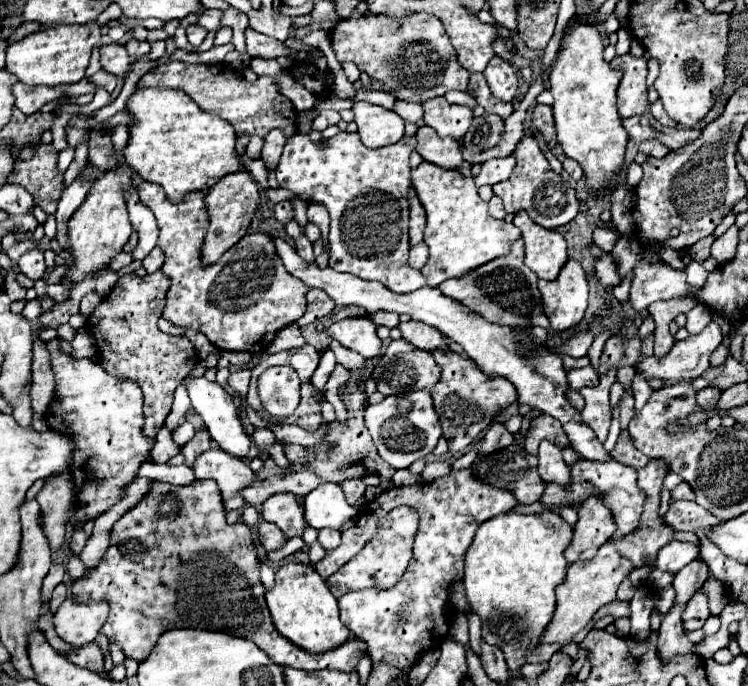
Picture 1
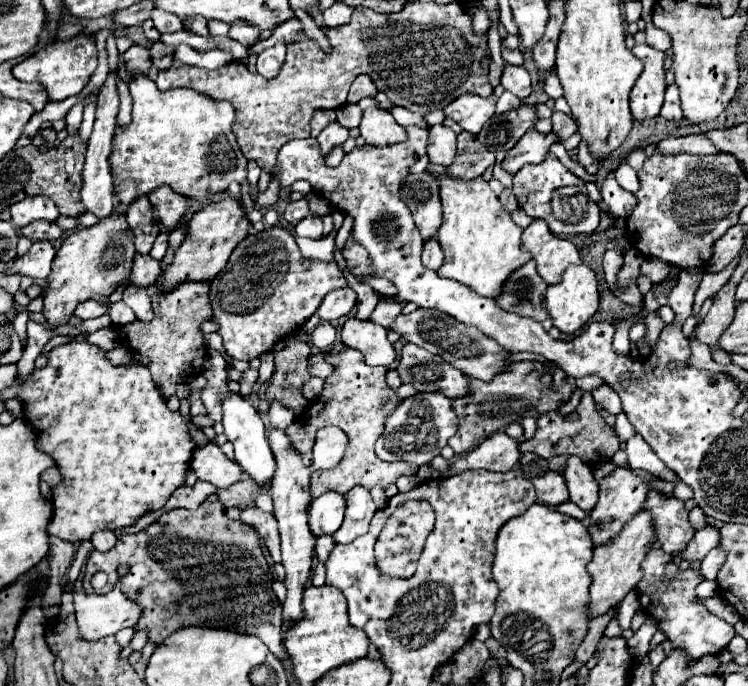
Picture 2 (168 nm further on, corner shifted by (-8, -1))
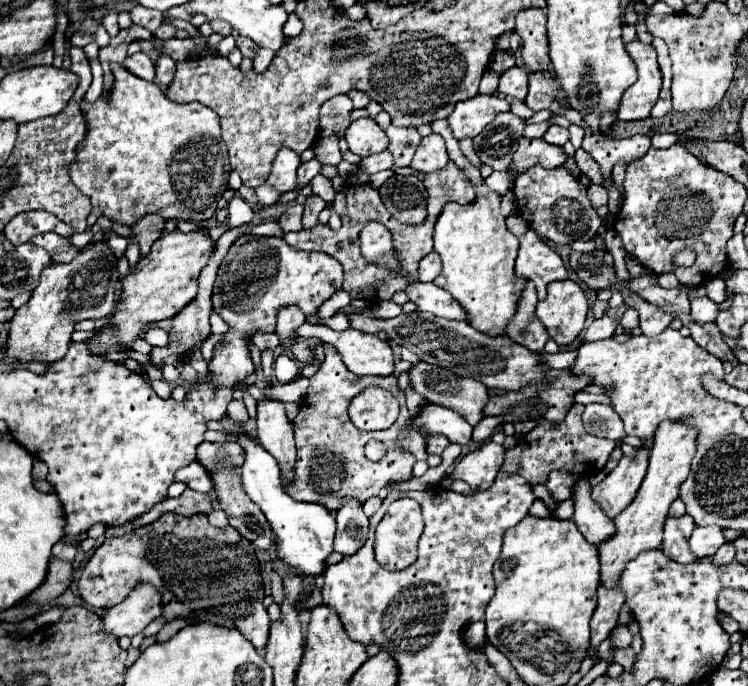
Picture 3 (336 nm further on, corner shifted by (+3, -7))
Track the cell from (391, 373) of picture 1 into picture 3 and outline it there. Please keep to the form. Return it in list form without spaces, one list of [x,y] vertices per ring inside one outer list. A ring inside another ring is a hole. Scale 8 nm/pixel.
[[[418,362],[410,368],[410,384],[418,394],[428,398],[432,404],[440,404],[440,406],[446,406],[446,408],[452,408],[454,412],[458,412],[462,418],[466,418],[466,422],[470,426],[476,426],[484,418],[484,406],[488,404],[490,392],[482,382],[478,382],[474,378],[462,378],[440,366]]]

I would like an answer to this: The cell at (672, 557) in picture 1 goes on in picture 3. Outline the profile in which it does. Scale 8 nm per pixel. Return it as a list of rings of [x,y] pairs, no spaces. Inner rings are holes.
[[[706,526],[706,528],[696,528],[692,538],[690,538],[690,550],[696,556],[708,558],[714,556],[716,550],[726,542],[724,530],[720,526]]]

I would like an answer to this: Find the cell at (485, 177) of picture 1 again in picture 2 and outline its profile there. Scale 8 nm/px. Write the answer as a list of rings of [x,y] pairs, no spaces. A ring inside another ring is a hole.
[[[527,130],[525,136],[517,142],[517,146],[505,156],[501,166],[509,172],[515,174],[523,164],[539,164],[543,156],[549,152],[549,146],[557,142],[557,136],[551,134],[539,134],[537,130]]]

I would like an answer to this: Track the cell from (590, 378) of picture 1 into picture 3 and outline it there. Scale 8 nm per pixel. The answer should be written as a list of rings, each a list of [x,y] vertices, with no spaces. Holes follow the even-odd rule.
[[[588,404],[582,414],[582,422],[586,432],[592,436],[610,438],[610,440],[622,440],[626,436],[624,424],[612,406]]]

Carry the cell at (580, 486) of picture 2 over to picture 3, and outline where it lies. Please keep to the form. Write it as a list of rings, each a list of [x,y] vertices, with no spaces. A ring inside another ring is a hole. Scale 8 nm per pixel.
[[[582,478],[574,490],[574,522],[590,544],[602,544],[616,534],[614,520],[608,518],[602,508],[590,498],[588,478]]]

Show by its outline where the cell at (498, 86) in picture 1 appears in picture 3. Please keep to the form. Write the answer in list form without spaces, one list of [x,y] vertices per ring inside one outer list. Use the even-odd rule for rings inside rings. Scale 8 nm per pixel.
[[[510,68],[500,76],[500,86],[498,86],[500,96],[512,96],[518,100],[524,100],[528,94],[528,72],[524,68]]]

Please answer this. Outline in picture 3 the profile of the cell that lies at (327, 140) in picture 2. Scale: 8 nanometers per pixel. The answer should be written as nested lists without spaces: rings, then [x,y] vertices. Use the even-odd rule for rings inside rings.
[[[312,158],[310,162],[300,164],[300,168],[298,168],[298,178],[296,178],[296,190],[302,190],[304,186],[308,186],[310,180],[312,180],[320,170],[322,170],[322,164],[320,164],[316,158]]]

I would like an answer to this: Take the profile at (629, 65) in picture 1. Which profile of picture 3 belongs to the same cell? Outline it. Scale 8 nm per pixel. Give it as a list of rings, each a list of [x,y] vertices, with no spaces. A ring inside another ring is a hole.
[[[640,40],[628,42],[626,50],[636,62],[638,80],[622,94],[622,100],[618,106],[618,120],[624,120],[624,122],[644,120],[650,116],[650,110],[658,100],[658,92],[662,84],[656,50],[654,46],[642,44]]]

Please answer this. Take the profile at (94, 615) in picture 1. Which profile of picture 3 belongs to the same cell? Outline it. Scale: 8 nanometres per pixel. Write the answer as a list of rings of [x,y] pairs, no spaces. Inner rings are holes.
[[[140,584],[118,606],[102,616],[104,630],[114,636],[136,636],[162,614],[162,596],[154,584]]]

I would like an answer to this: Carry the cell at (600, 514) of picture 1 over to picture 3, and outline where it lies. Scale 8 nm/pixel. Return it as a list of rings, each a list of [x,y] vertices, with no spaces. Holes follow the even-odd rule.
[[[638,448],[634,458],[622,458],[618,466],[592,488],[592,498],[598,502],[598,506],[614,518],[620,514],[636,496],[648,468],[648,456],[650,448]]]

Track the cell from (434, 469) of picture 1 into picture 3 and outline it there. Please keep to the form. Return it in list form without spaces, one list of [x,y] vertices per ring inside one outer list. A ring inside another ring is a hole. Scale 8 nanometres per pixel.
[[[492,440],[478,450],[462,456],[458,464],[454,464],[452,474],[442,480],[442,486],[448,488],[452,480],[464,480],[472,490],[486,490],[492,486],[502,462],[504,462],[504,446],[494,444]]]

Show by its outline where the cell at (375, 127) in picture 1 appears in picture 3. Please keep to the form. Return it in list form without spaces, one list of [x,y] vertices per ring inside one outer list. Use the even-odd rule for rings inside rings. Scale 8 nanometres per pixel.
[[[372,118],[354,120],[346,130],[346,142],[350,152],[366,158],[370,154],[378,154],[388,148],[388,138],[384,130]]]

